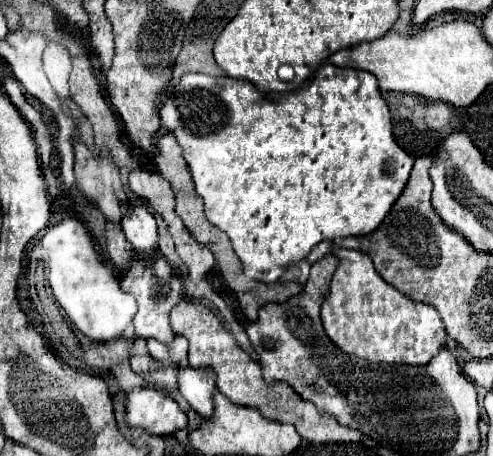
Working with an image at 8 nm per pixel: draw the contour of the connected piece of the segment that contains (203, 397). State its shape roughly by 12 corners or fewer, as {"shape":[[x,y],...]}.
{"shape":[[180,366],[180,394],[202,418],[212,418],[212,370]]}

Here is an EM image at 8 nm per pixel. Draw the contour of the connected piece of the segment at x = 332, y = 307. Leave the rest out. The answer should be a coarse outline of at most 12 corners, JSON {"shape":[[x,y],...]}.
{"shape":[[320,242],[340,260],[322,304],[340,350],[422,366],[448,342],[432,306],[384,282],[366,254]]}

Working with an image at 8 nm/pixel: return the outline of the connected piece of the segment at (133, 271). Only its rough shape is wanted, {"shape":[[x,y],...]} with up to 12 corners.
{"shape":[[164,258],[136,260],[120,286],[138,302],[138,338],[172,344],[170,310],[184,298]]}

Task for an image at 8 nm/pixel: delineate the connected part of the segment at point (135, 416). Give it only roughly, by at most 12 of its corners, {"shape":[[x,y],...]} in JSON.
{"shape":[[134,388],[128,424],[154,436],[188,426],[186,414],[162,390]]}

